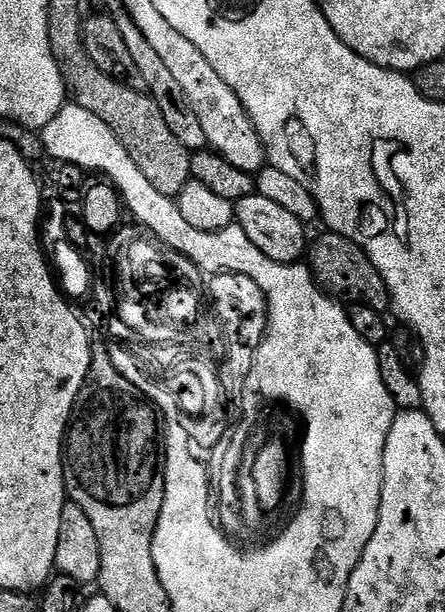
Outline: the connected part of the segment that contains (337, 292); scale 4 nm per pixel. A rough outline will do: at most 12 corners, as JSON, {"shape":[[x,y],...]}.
{"shape":[[323,233],[306,263],[344,305],[389,310],[388,286],[354,241]]}

